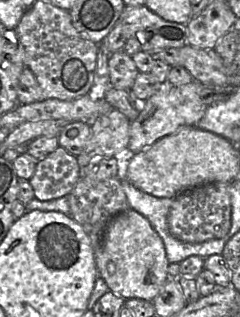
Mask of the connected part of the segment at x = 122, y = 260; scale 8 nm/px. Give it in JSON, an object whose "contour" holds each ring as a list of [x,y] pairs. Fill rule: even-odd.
{"contour":[[[130,208],[115,215],[107,225],[101,245],[95,252],[98,274],[109,290],[128,298],[152,301],[166,284],[169,261],[165,245],[146,217]]]}

